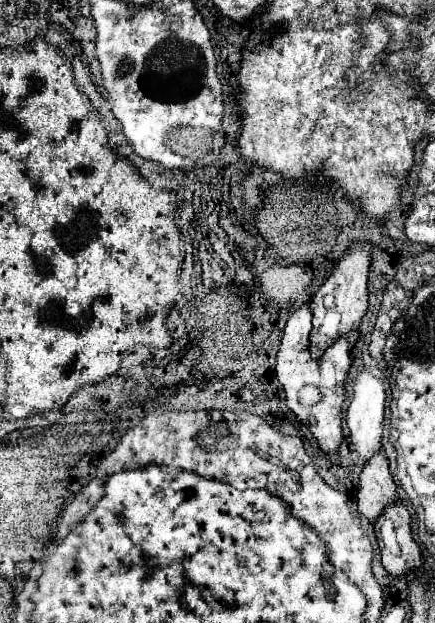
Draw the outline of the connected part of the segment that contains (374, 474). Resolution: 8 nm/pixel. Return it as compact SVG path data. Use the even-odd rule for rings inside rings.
M375 455L375 459L371 459L371 463L365 465L359 479L361 479L357 491L359 515L365 517L369 523L375 523L383 509L399 499L397 485L387 467L387 457Z

